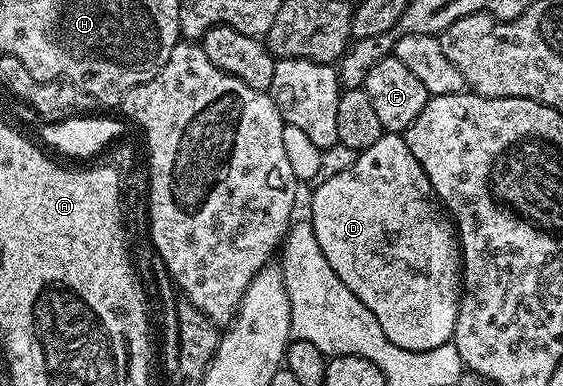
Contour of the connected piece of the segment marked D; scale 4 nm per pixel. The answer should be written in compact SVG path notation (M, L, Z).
M398 133L382 134L380 141L376 141L376 145L358 152L355 164L351 168L334 177L328 177L327 180L319 182L315 187L308 222L316 233L316 241L320 241L320 249L324 249L324 257L328 257L328 265L332 265L332 269L336 269L336 277L340 277L340 281L344 281L344 285L348 285L348 289L352 289L352 293L356 293L356 297L360 297L360 301L364 301L364 305L368 305L368 309L372 309L372 317L376 317L376 321L380 321L380 329L384 329L388 341L400 345L400 349L409 351L427 351L451 342L454 338L454 326L458 316L458 300L462 294L460 240L447 212L440 206L424 169L420 169L420 161L416 161L416 157L412 157L412 149L408 149L405 138Z

